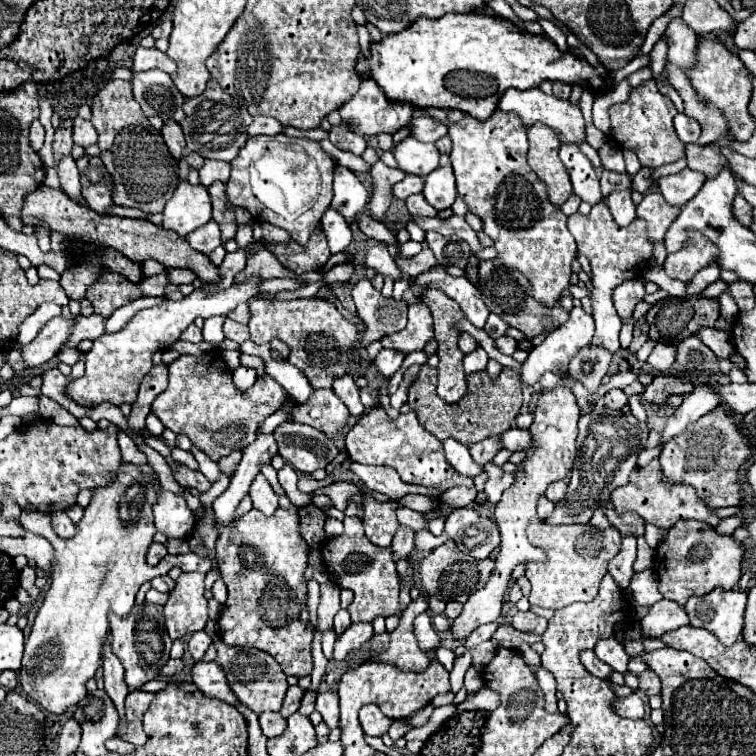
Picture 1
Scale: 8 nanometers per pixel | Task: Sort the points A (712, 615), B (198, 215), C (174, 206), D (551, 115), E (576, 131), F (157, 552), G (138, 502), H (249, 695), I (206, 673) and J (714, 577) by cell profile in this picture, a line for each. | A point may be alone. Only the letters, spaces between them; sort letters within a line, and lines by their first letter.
A
B C
D E
F
G
H
I
J

